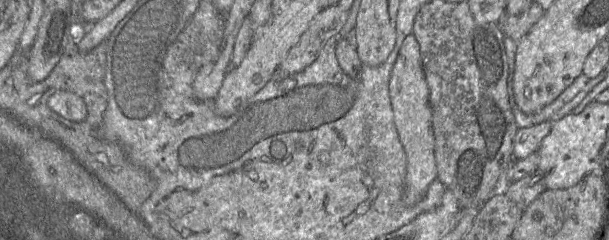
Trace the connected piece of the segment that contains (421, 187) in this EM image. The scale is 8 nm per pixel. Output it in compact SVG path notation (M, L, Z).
M412 33L404 39L392 68L389 95L394 123L407 158L404 201L414 205L424 197L429 185L437 178L437 166L430 91L422 66L420 47Z

